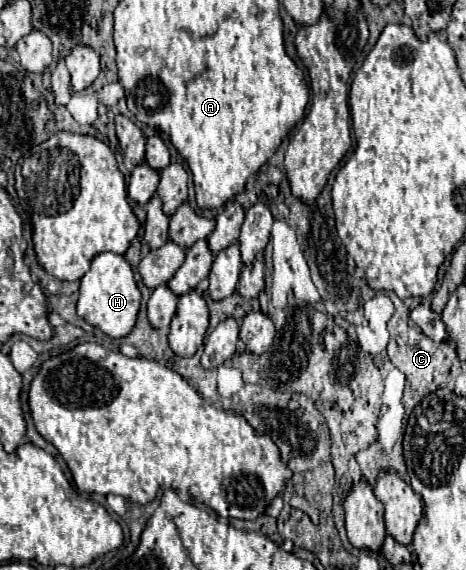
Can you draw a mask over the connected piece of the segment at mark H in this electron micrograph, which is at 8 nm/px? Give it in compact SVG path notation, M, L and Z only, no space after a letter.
M114 252L98 254L92 260L90 270L80 280L80 298L78 298L78 316L88 324L100 328L110 338L126 336L134 324L140 310L140 290L134 280L134 272L124 256Z

